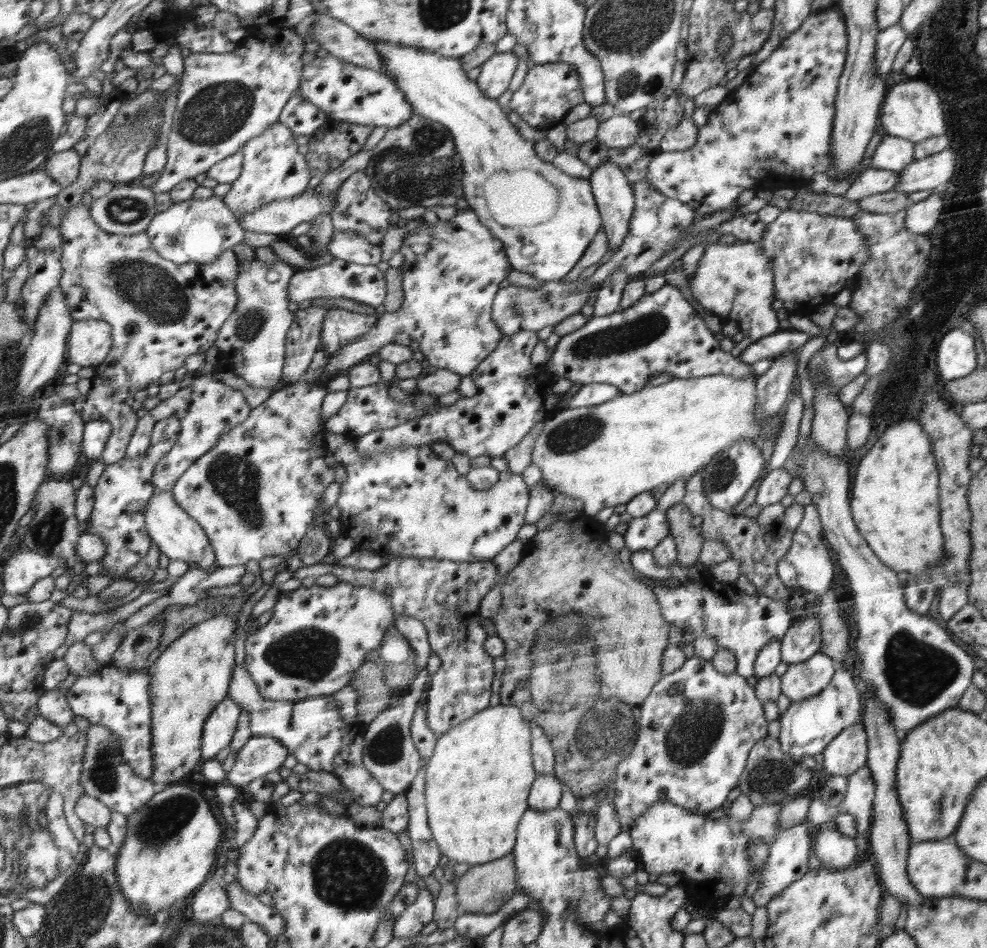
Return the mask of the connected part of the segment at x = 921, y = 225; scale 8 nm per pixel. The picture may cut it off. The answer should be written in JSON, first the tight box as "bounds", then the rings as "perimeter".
{"bounds":[906,191,943,234],"perimeter":[[[943,191],[933,192],[926,199],[909,204],[906,209],[906,225],[908,231],[914,234],[928,232],[936,228],[942,214]]]}

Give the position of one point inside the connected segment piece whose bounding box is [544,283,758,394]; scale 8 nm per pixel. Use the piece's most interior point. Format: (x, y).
(661, 333)

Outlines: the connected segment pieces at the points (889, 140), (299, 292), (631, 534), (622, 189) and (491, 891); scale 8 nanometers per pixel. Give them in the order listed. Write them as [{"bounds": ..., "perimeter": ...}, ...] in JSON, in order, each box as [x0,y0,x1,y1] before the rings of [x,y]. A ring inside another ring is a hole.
[{"bounds":[870,135,915,172],"perimeter":[[[886,135],[872,156],[870,167],[900,172],[912,162],[915,143],[912,140]]]},{"bounds":[288,259,386,307],"perimeter":[[[333,259],[329,264],[297,270],[288,285],[288,298],[290,302],[297,303],[314,298],[349,298],[377,307],[386,302],[386,276],[385,272],[382,272],[376,265],[361,265],[342,259]]]},{"bounds":[623,509,671,552],"perimeter":[[[655,509],[643,518],[632,519],[623,534],[625,546],[631,552],[652,550],[662,538],[671,534],[670,527],[660,511]]]},{"bounds":[588,162,635,255],"perimeter":[[[604,162],[592,170],[588,180],[591,181],[592,192],[596,192],[595,200],[600,200],[599,212],[604,212],[604,228],[608,249],[614,255],[623,247],[627,235],[630,234],[632,215],[635,212],[635,191],[627,180],[626,174],[619,165]]]},{"bounds":[454,854,519,914],"perimeter":[[[512,854],[491,863],[471,865],[469,870],[457,881],[457,889],[454,892],[455,912],[492,914],[500,910],[500,907],[519,890],[519,882],[516,880],[517,874]]]}]

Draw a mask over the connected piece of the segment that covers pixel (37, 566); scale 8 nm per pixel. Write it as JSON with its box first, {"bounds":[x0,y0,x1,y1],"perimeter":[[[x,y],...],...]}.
{"bounds":[4,548,66,595],"perimeter":[[[23,548],[5,560],[4,587],[6,594],[28,595],[40,580],[54,574],[66,560],[58,556],[44,556],[30,548]]]}

